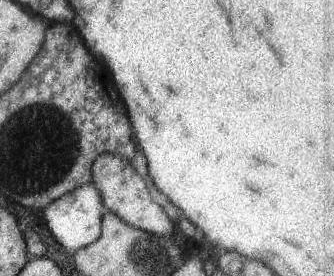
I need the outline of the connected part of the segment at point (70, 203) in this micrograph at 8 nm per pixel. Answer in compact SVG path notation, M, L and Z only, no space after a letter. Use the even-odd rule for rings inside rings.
M89 182L48 203L43 208L42 216L54 239L67 251L73 252L84 248L99 237L100 217L103 212L99 190Z

